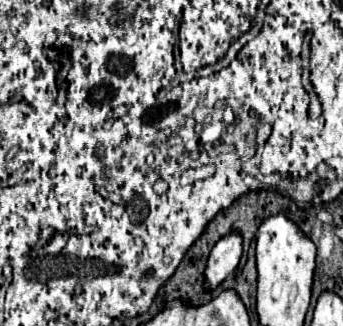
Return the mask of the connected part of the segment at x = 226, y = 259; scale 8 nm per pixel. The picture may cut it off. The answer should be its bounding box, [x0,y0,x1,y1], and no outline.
[205,230,243,288]

